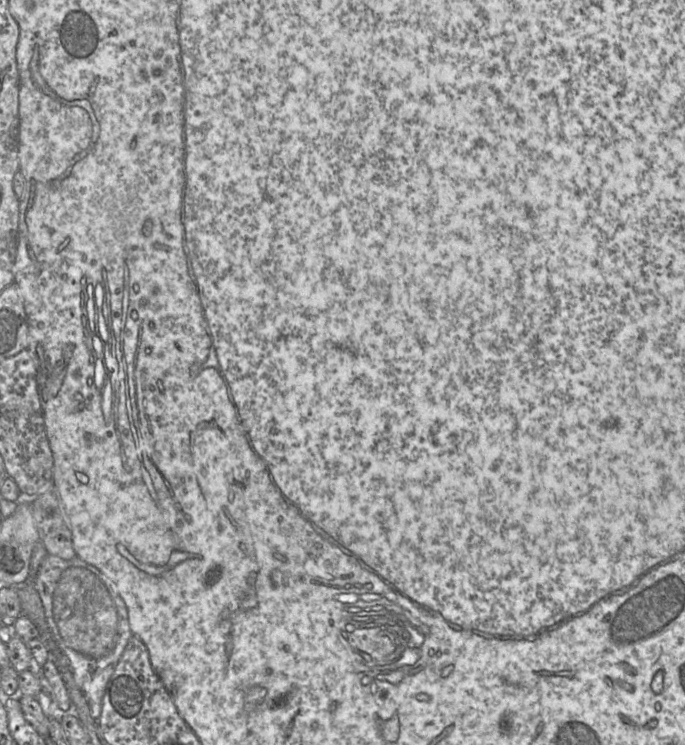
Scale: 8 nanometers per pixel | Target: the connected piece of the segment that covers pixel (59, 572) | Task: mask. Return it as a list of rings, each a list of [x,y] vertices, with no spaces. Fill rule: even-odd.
[[[43,556],[32,579],[46,620],[59,648],[67,657],[76,684],[83,691],[91,716],[98,721],[106,686],[133,633],[128,611],[110,580],[96,567],[75,557],[64,560]]]

